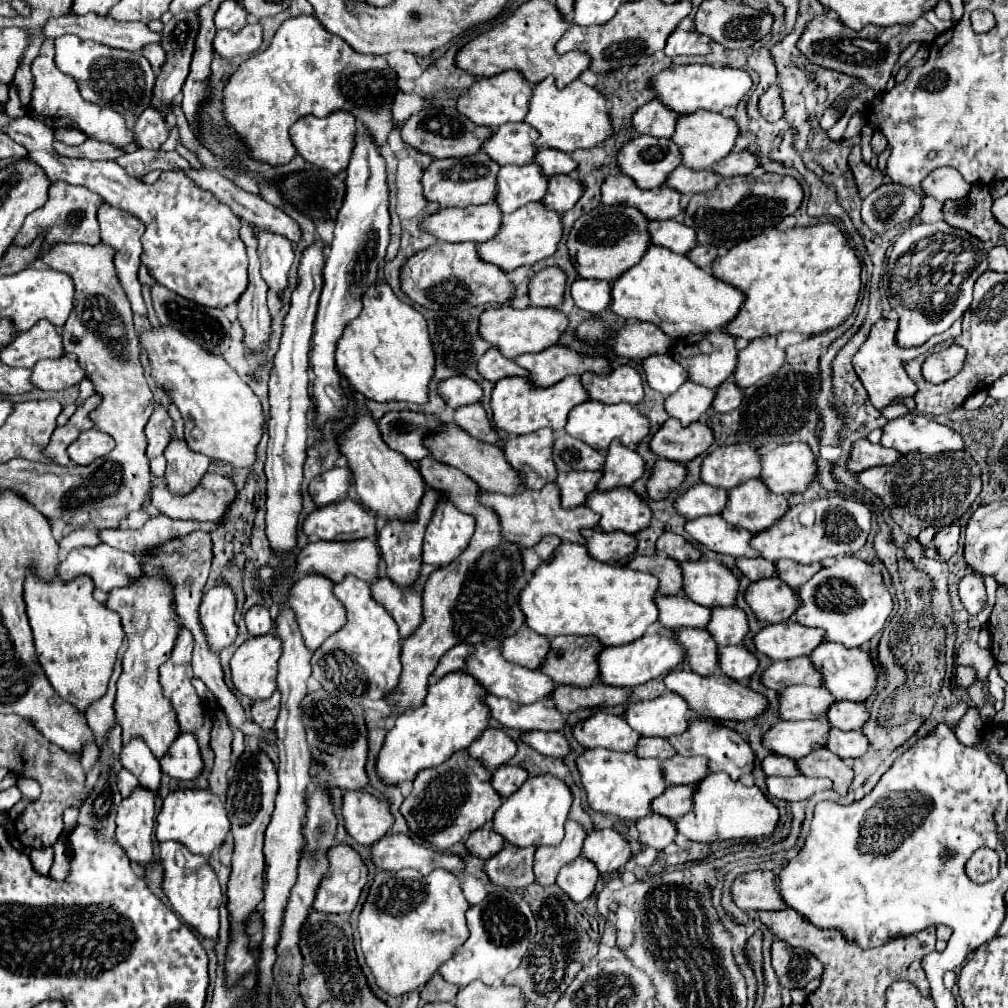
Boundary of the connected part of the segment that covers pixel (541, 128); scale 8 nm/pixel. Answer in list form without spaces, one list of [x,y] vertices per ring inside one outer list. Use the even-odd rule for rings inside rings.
[[[550,76],[534,84],[530,110],[524,122],[536,128],[540,134],[536,140],[536,148],[548,146],[548,148],[562,150],[568,154],[580,148],[594,148],[602,144],[612,132],[608,112],[606,112],[606,98],[596,88],[586,86],[580,80],[574,80],[564,90],[558,90],[554,84],[554,78]]]

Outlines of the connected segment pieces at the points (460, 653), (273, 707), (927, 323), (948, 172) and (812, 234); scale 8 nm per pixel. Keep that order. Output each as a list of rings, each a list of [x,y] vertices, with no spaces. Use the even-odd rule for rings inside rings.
[[[458,644],[454,648],[450,648],[438,662],[436,670],[432,672],[432,678],[434,680],[440,680],[442,676],[450,674],[450,672],[458,672],[458,670],[464,670],[464,660],[466,656],[470,654],[470,648],[472,646],[466,646],[466,644]]]
[[[274,692],[268,700],[258,700],[252,704],[252,720],[264,730],[274,728],[278,712],[280,712],[280,692]]]
[[[946,222],[906,228],[894,242],[882,274],[888,302],[900,318],[896,344],[900,348],[922,346],[934,334],[948,330],[972,304],[972,286],[986,270],[986,250],[968,232],[952,228]]]
[[[936,168],[922,180],[922,192],[926,196],[936,198],[938,202],[946,200],[960,200],[968,196],[970,184],[966,184],[954,168]]]
[[[830,222],[784,232],[766,230],[712,262],[712,274],[744,294],[740,312],[724,326],[730,336],[744,340],[792,330],[820,334],[842,324],[856,308],[860,270],[856,252],[848,246],[840,228]]]

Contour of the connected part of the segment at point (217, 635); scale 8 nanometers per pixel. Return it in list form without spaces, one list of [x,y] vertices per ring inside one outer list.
[[[218,580],[218,584],[204,594],[198,612],[210,650],[220,654],[236,640],[238,634],[238,626],[234,622],[236,598],[230,586]]]

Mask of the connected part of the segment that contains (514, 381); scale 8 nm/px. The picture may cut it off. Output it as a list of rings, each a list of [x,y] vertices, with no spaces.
[[[568,376],[548,388],[534,388],[526,378],[502,378],[494,384],[490,406],[492,406],[492,420],[498,430],[504,430],[508,434],[530,434],[544,426],[552,428],[554,432],[564,430],[568,412],[576,404],[586,400],[588,396],[586,390],[582,390],[580,386],[578,376]]]

